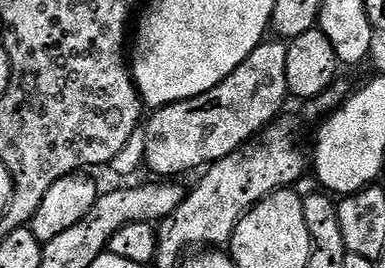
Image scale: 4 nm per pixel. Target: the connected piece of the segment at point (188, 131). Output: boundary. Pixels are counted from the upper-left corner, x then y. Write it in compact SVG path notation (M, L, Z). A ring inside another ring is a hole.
M262 42L231 75L216 85L216 89L157 108L151 114L154 116L145 120L144 167L147 172L155 171L158 174L155 176L162 177L167 171L170 174L167 176L182 177L178 175L185 171L205 169L261 135L283 114L282 106L288 100L287 44L270 42Z

